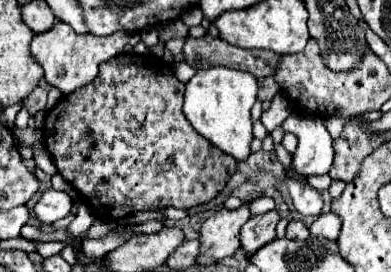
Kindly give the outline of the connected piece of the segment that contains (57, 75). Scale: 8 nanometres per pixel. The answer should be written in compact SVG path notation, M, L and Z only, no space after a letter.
M54 24L52 30L48 30L46 34L34 36L30 52L32 58L44 68L44 80L52 86L58 88L62 92L62 96L72 94L74 90L90 84L96 76L98 76L98 66L118 54L122 54L126 44L136 44L140 42L138 34L130 34L130 32L114 32L112 36L76 36L76 32L72 32L72 28L68 28L68 24Z

